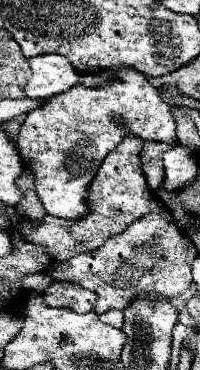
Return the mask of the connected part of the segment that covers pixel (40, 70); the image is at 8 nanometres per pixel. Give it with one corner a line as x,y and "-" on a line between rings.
40,54
28,58
32,68
32,78
26,84
26,96
30,98
50,98
54,94
70,90
80,80
80,72
70,66
68,58
58,54

